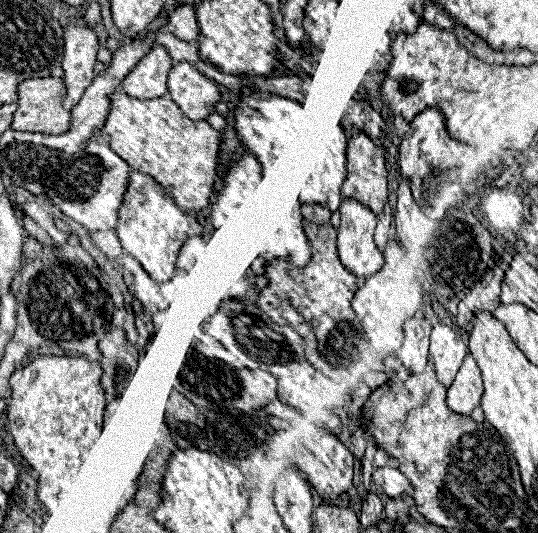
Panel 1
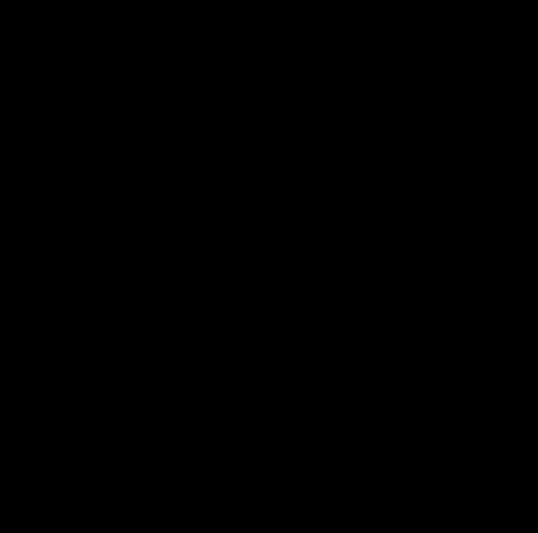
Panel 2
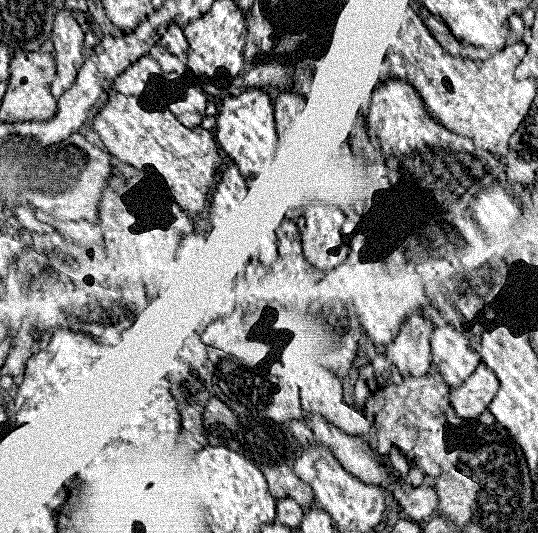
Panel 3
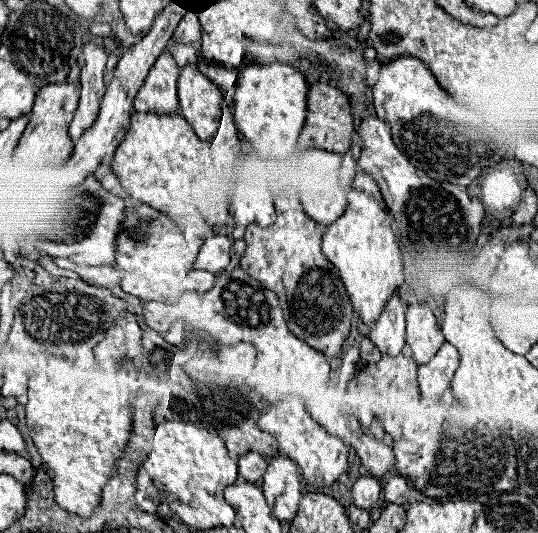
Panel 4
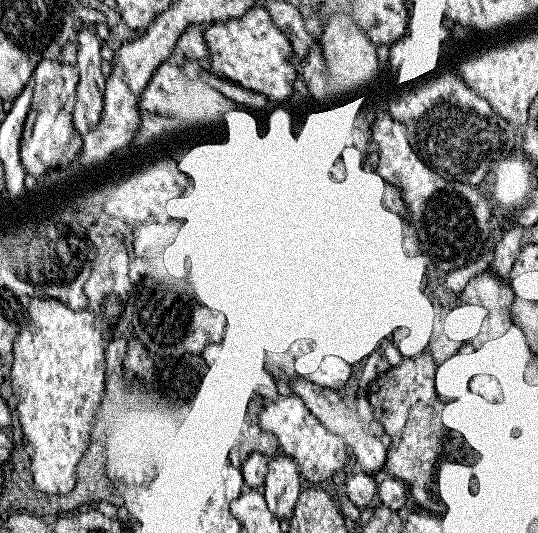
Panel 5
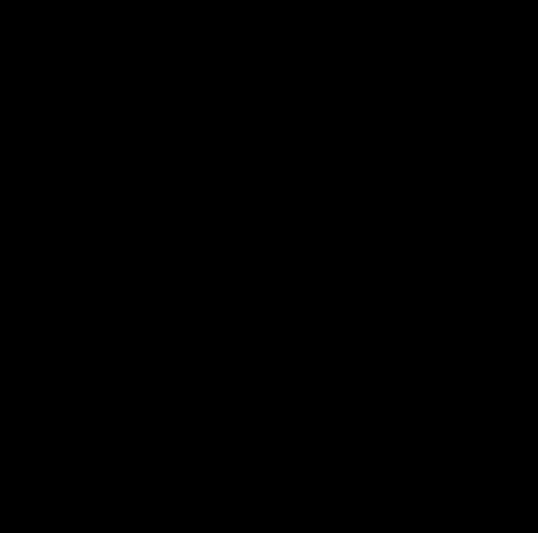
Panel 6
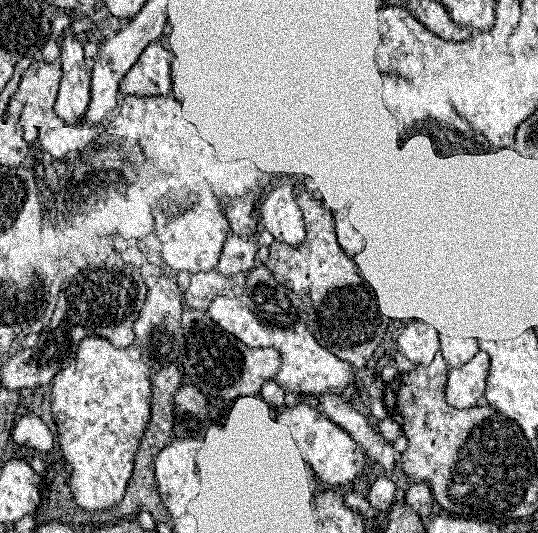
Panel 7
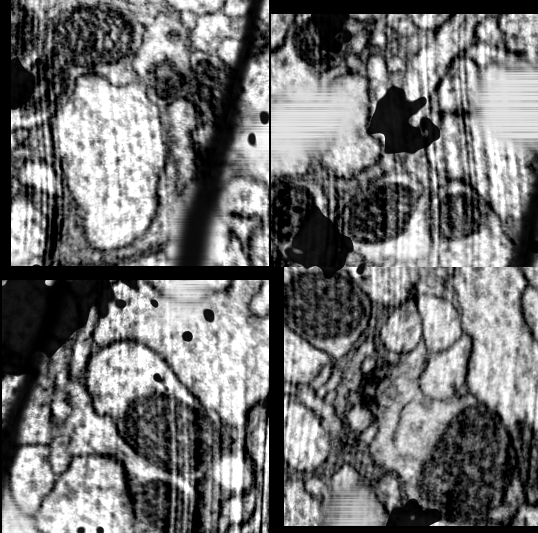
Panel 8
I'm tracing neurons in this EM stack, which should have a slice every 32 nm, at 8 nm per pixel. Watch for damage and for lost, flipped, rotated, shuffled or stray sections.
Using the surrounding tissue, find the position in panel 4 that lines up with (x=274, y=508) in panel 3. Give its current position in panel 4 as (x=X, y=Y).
(x=235, y=468)

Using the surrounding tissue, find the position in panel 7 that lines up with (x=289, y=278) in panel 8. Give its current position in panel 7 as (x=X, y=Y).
(x=324, y=296)

